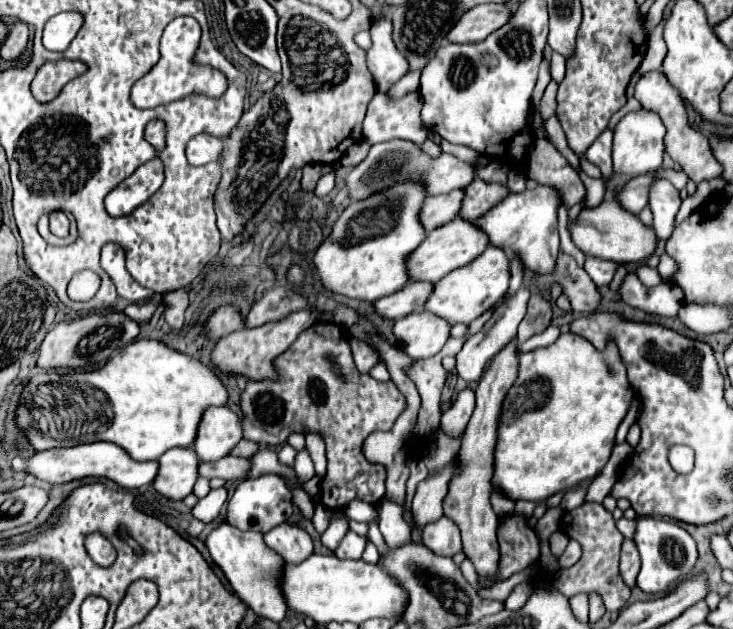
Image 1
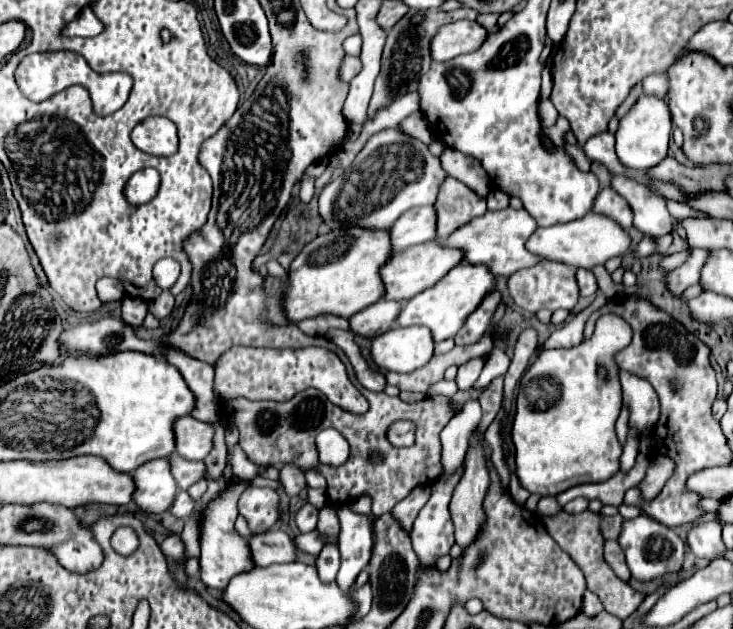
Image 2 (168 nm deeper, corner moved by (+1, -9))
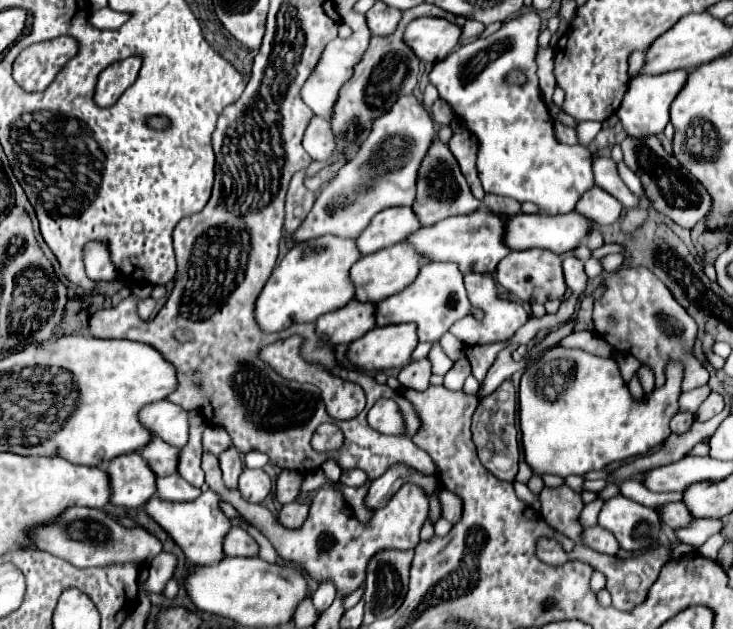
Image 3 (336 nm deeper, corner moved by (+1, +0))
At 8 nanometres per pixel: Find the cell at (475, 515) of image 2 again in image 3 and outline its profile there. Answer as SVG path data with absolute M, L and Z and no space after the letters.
M443 488L438 495L443 505L443 517L451 523L457 523L463 515L463 501L461 497L457 497L453 492Z

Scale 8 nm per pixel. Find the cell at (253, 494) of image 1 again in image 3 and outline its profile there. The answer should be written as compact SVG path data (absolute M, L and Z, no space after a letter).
M243 469L239 477L239 493L249 503L263 503L271 493L271 479L263 469Z

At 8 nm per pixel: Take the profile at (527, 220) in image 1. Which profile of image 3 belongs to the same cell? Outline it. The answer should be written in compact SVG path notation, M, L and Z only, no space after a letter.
M477 209L469 215L455 215L439 221L433 227L421 227L419 233L413 233L407 237L431 261L453 261L459 265L461 273L493 273L499 265L499 261L511 253L511 249L505 245L505 221L507 217L503 213Z

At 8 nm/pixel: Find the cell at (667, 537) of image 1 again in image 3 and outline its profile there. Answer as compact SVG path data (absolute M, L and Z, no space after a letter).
M623 495L605 501L599 513L599 525L611 531L621 549L629 553L647 551L659 545L659 513Z

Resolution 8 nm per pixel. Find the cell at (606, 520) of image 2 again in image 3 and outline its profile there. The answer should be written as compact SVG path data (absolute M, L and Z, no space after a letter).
M595 499L595 501L587 503L585 509L583 509L583 513L581 513L581 525L585 525L585 527L595 527L603 503L605 503L605 499Z

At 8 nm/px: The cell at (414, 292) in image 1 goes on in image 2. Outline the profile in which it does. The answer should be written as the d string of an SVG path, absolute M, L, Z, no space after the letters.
M379 300L349 318L349 332L365 338L375 338L387 332L389 328L393 328L393 322L399 316L401 308L403 308L403 302Z

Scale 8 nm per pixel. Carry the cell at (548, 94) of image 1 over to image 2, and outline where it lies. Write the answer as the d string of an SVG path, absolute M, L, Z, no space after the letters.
M548 58L542 71L541 98L549 98L552 88L553 78L551 76L550 58Z

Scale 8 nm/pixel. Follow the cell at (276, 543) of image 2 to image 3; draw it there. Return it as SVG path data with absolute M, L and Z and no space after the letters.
M241 527L231 529L223 549L229 557L257 557L257 553L259 553L257 541Z

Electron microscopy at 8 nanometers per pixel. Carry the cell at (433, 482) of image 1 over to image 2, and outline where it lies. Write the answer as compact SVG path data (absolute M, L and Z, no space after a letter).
M469 400L463 404L463 410L455 414L441 432L443 444L443 476L455 470L469 448L469 438L481 420L479 400Z

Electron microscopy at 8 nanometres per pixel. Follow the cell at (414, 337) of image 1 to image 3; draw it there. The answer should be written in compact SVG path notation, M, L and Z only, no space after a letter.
M413 323L375 327L351 343L349 359L365 371L401 369L409 363L417 343L417 325Z

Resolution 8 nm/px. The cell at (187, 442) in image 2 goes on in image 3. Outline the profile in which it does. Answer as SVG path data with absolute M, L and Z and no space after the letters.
M157 401L155 405L147 405L143 413L143 423L155 437L161 437L169 445L185 447L189 441L189 413L171 403L171 401Z

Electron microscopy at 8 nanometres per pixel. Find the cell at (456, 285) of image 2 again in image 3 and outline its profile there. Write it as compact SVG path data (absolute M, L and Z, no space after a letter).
M433 261L423 265L419 277L401 293L387 297L385 301L377 303L377 325L393 325L393 323L417 323L419 341L439 341L449 327L465 317L467 311L467 293L463 285L463 273L455 263L441 263Z

